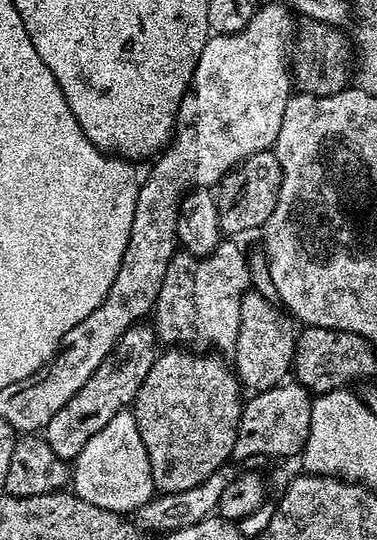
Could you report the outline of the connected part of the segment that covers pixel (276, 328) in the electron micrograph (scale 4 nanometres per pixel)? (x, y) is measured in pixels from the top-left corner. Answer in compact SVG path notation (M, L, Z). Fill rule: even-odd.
M255 290L248 291L242 298L242 322L238 322L238 342L234 353L234 371L241 385L257 393L285 383L287 376L284 375L292 372L297 335L293 317L273 297L263 296Z

